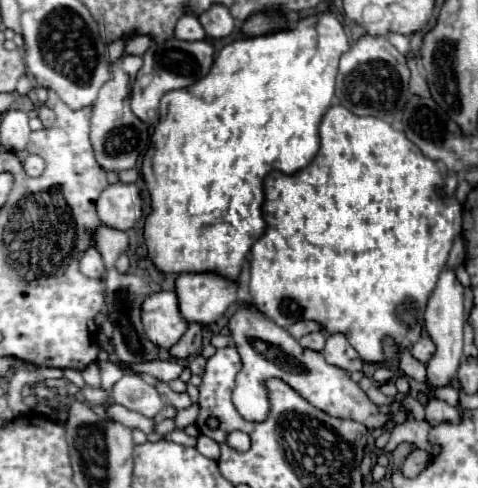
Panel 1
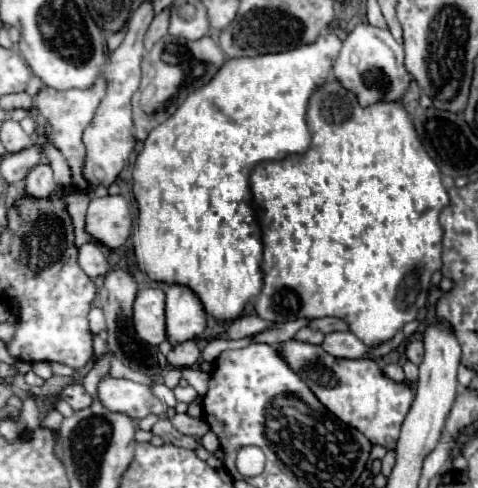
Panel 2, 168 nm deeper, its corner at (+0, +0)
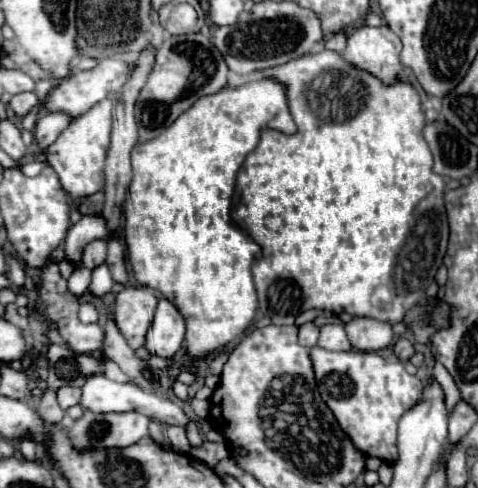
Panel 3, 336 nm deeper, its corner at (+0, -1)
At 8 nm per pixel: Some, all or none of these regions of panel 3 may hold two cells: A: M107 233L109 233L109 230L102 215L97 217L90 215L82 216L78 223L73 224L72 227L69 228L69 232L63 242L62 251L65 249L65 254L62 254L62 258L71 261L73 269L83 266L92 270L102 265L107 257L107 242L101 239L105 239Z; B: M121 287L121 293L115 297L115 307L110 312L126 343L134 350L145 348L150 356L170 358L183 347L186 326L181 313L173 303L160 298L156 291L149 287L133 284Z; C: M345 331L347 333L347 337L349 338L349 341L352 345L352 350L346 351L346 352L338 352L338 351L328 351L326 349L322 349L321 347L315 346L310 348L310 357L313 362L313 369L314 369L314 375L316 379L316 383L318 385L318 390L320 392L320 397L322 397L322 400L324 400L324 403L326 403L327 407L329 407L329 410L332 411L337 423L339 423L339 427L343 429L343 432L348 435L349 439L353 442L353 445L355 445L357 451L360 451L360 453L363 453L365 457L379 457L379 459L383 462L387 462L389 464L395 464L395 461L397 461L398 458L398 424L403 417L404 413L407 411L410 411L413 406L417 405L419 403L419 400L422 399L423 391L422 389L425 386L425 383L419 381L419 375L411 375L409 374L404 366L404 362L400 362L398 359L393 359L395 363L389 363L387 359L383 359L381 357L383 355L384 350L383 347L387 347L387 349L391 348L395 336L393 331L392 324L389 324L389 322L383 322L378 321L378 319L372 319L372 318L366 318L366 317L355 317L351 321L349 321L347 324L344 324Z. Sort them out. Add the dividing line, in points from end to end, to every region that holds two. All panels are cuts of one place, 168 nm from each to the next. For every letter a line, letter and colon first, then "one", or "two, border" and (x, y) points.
A: two, border (100, 239), (94, 238), (84, 247), (80, 257), (81, 265)
B: two, border (159, 297), (152, 321), (144, 335), (143, 347)
C: two, border (352, 350), (377, 351), (380, 353)

